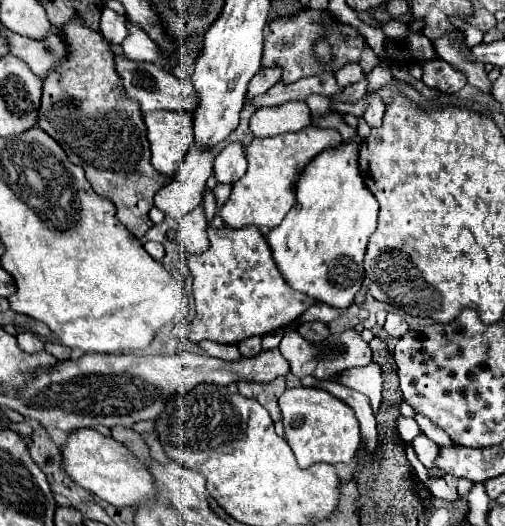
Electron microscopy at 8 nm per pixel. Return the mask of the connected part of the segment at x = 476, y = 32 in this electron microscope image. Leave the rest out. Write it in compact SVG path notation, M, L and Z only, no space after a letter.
M456 16L449 17L449 20L458 28L466 31L465 39L469 47L474 47L483 41L483 33L476 27L465 23L463 20Z

